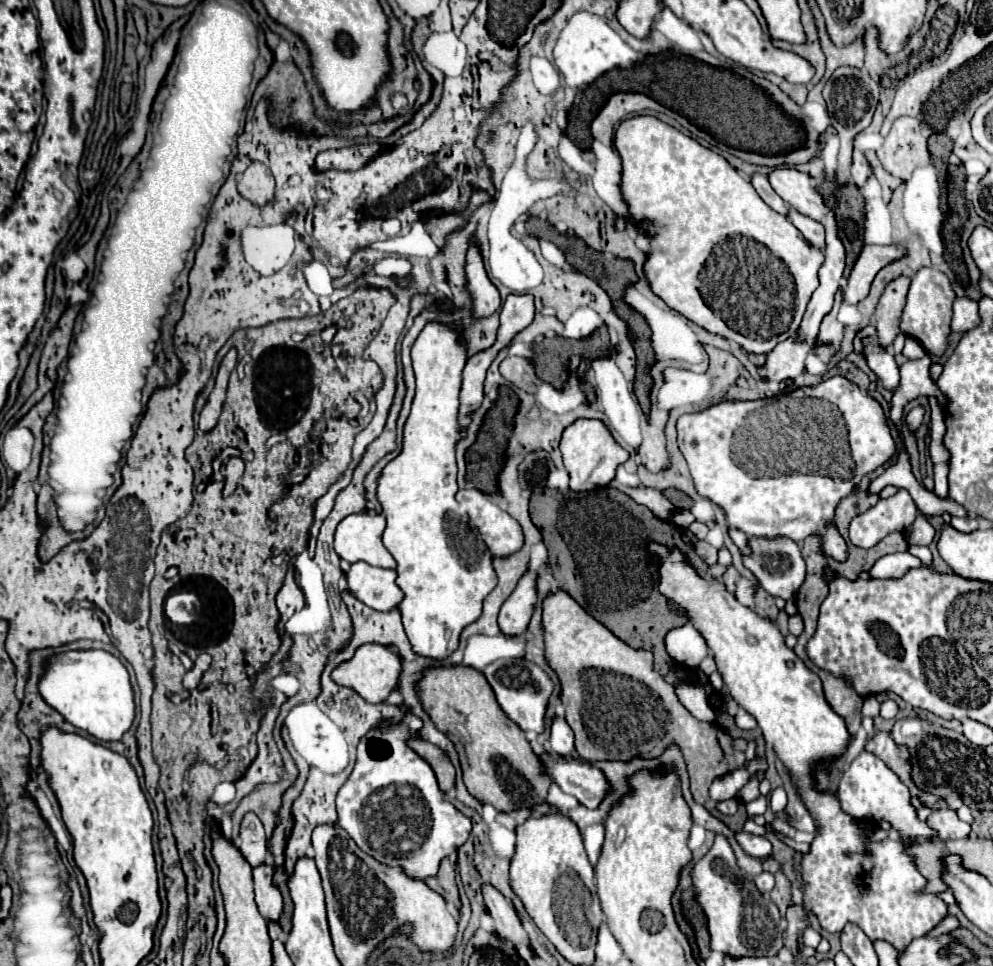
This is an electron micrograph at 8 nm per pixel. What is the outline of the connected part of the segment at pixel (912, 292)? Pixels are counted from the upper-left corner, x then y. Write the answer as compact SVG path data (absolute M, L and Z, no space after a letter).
M922 268L916 272L916 276L912 278L912 286L908 290L908 302L902 314L902 324L900 324L900 332L916 338L926 352L934 352L934 354L942 354L946 348L946 338L950 334L950 318L952 318L952 302L954 302L956 294L950 286L950 280L944 272L940 272L938 268Z

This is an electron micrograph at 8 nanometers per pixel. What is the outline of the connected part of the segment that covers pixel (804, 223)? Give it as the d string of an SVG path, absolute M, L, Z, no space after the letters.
M792 208L788 212L788 220L804 234L804 238L810 244L824 250L824 226L820 222L816 222L816 220L812 220L812 218L808 218L808 216L800 214L798 210L792 210Z

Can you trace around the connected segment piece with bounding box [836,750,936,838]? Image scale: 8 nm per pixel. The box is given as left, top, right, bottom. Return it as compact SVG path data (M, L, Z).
M862 750L854 760L844 766L844 772L838 778L838 790L836 796L840 800L842 810L856 818L856 820L874 820L874 822L888 822L892 830L896 830L900 836L908 838L936 838L936 830L928 826L926 820L918 818L916 808L910 802L910 788L900 782L896 772L892 772L886 762L870 754L868 750Z

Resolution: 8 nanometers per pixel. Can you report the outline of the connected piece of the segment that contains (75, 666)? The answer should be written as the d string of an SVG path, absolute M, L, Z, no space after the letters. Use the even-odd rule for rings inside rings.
M66 650L50 656L44 662L38 692L66 722L98 740L120 740L134 720L134 694L128 672L124 664L106 650Z

